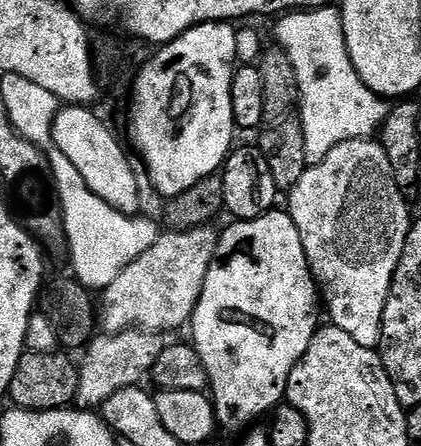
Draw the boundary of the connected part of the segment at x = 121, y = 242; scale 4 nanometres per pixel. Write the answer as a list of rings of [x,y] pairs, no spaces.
[[[56,150],[49,153],[50,176],[62,204],[62,225],[66,231],[65,247],[70,247],[70,264],[74,267],[73,279],[91,290],[105,290],[144,250],[157,242],[160,228],[157,223],[145,220],[142,214],[129,216],[104,202],[80,178],[80,170]]]

